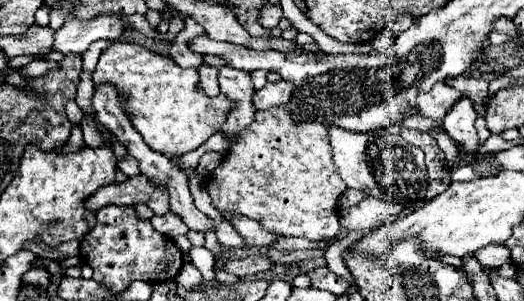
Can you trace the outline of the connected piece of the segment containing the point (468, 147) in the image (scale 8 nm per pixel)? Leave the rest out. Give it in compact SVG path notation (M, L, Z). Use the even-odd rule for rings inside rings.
M468 97L460 99L454 107L452 113L448 113L448 117L444 117L444 129L450 135L452 143L458 147L458 165L466 165L466 157L474 155L480 147L476 129L474 129L474 121L476 121L478 113L472 107L472 101Z

